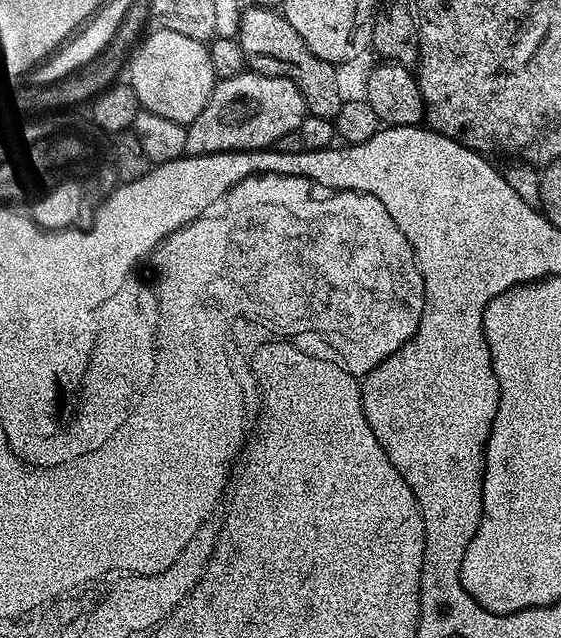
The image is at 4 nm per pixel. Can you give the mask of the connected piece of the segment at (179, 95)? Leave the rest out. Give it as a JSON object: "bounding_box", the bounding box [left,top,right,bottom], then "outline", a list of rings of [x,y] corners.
{"bounding_box":[128,30,216,125],"outline":[[[151,30],[133,48],[128,59],[128,75],[129,71],[128,85],[136,93],[139,108],[160,113],[160,117],[183,125],[200,117],[216,82],[207,44],[170,31]]]}

